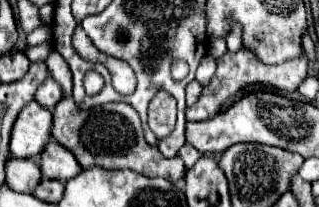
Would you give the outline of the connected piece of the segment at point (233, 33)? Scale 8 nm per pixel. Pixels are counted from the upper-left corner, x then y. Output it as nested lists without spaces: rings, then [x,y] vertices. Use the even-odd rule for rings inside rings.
[[[235,24],[225,38],[227,49],[232,52],[238,51],[242,47],[242,28]]]

